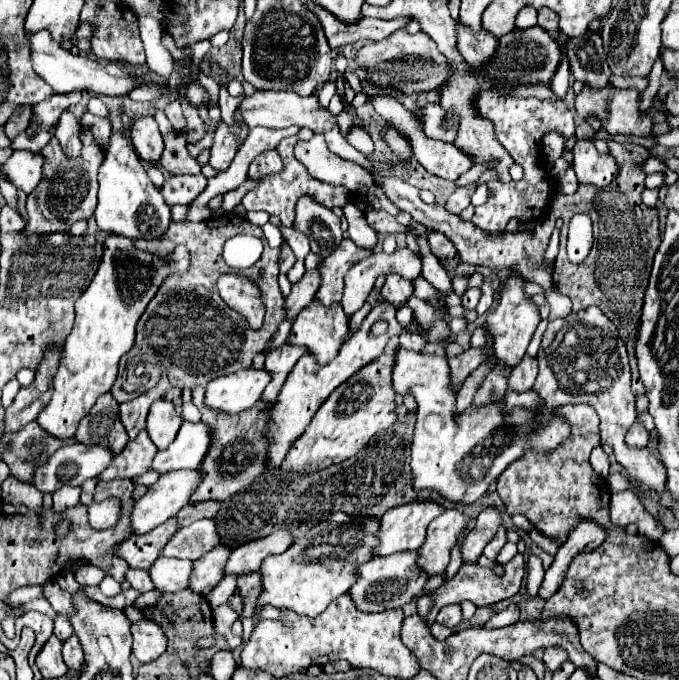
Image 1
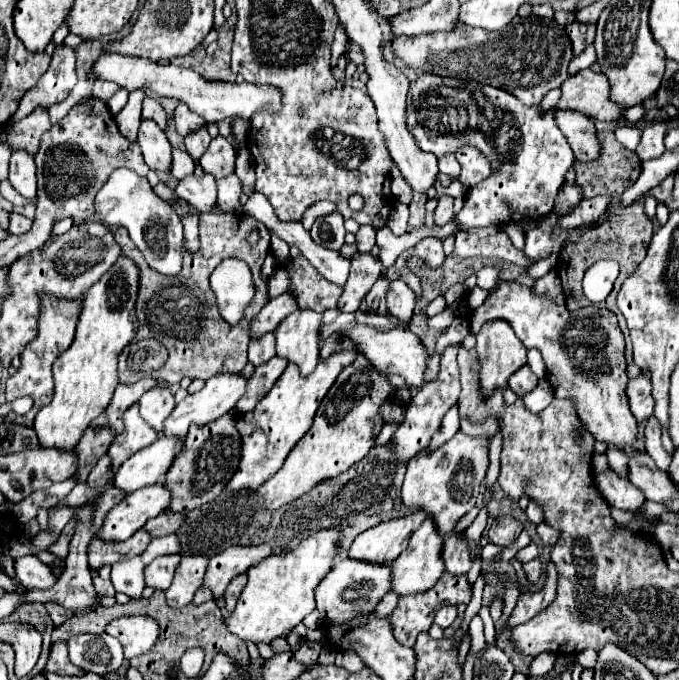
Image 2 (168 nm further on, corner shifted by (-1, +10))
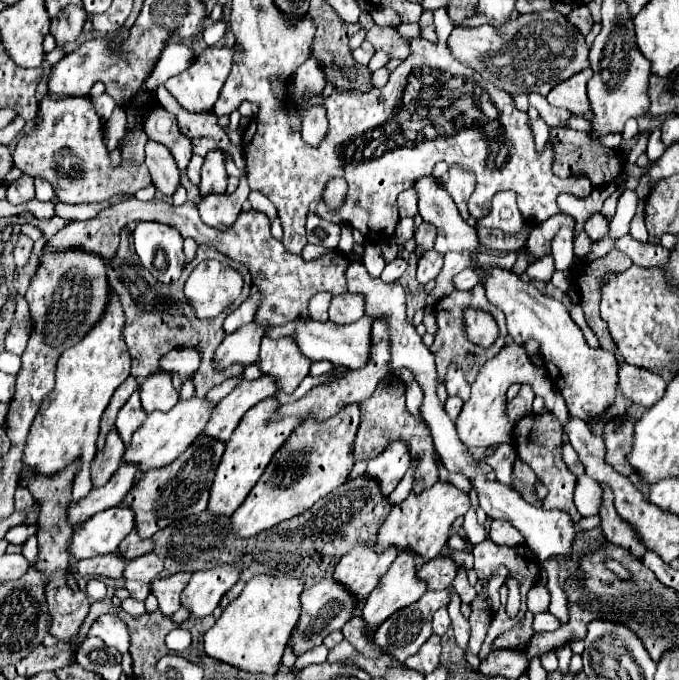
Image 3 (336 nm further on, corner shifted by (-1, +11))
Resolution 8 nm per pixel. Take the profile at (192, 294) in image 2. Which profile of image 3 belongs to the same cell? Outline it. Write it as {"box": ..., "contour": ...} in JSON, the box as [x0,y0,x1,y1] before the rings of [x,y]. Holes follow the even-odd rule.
{"box":[107,227,243,397],"contour":[[[125,227],[121,231],[121,245],[117,251],[115,261],[107,267],[107,279],[109,285],[113,289],[117,289],[117,293],[121,293],[121,303],[125,305],[125,315],[127,315],[127,327],[125,327],[125,341],[131,353],[131,359],[135,361],[131,375],[139,379],[139,369],[145,369],[149,373],[157,373],[161,371],[159,367],[159,359],[169,353],[171,349],[177,347],[191,347],[195,351],[199,351],[201,355],[201,367],[193,377],[193,385],[197,389],[197,395],[205,397],[207,391],[211,391],[213,387],[221,385],[225,379],[241,375],[243,373],[243,365],[241,363],[233,363],[227,369],[215,369],[215,351],[221,345],[223,337],[225,337],[225,329],[223,329],[223,319],[225,317],[215,317],[215,319],[197,319],[195,311],[185,303],[185,295],[183,295],[183,285],[187,275],[195,269],[197,263],[201,263],[203,259],[229,259],[223,253],[219,253],[217,249],[213,249],[211,245],[199,245],[195,259],[185,267],[185,277],[181,277],[175,283],[161,283],[157,279],[151,277],[151,273],[139,263],[139,257],[133,249],[133,237],[129,227]]]}

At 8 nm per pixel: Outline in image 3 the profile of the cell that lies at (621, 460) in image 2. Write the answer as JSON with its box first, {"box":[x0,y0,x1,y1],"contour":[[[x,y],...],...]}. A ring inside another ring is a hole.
{"box":[457,345,568,449],"contour":[[[507,345],[495,357],[487,359],[481,365],[481,369],[479,369],[479,373],[471,385],[471,397],[463,405],[463,411],[457,419],[457,433],[469,449],[471,447],[489,447],[489,445],[497,445],[497,443],[513,443],[513,439],[511,439],[513,425],[509,423],[509,419],[505,419],[507,417],[505,393],[513,383],[531,383],[535,387],[533,391],[537,395],[543,395],[545,407],[559,417],[561,425],[564,427],[568,423],[567,405],[565,405],[559,389],[555,385],[547,385],[549,383],[547,373],[543,369],[535,369],[535,365],[531,363],[529,355],[525,353],[525,349],[521,345]]]}

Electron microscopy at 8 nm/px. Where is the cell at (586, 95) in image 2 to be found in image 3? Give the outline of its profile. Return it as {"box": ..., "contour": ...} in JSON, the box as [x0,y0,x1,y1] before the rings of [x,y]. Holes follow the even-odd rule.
{"box":[547,69,593,115],"contour":[[[585,69],[585,73],[577,73],[577,77],[571,77],[569,81],[551,89],[547,101],[553,107],[565,107],[575,115],[589,115],[591,105],[587,97],[587,83],[591,77],[593,77],[591,69]]]}

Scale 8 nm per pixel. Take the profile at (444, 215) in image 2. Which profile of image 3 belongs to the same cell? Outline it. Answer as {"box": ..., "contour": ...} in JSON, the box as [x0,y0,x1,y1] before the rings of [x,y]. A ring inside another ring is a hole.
{"box":[415,223,437,251],"contour":[[[421,223],[419,229],[415,231],[417,245],[423,247],[423,251],[427,251],[435,245],[435,237],[437,237],[437,227],[433,223]]]}

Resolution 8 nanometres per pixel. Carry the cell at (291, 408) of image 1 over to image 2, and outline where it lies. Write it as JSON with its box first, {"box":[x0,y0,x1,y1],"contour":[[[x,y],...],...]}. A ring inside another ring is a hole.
{"box":[225,348,355,492],"contour":[[[353,348],[341,350],[337,354],[331,354],[327,360],[321,360],[313,374],[303,378],[295,364],[289,364],[287,370],[281,374],[281,378],[275,382],[275,386],[269,390],[261,402],[253,408],[251,416],[249,412],[237,420],[237,432],[241,434],[241,462],[233,474],[233,478],[227,482],[225,490],[239,492],[239,490],[255,490],[261,486],[269,476],[273,476],[281,464],[285,462],[291,448],[299,442],[299,438],[311,428],[313,416],[333,386],[335,378],[341,374],[345,366],[349,366],[355,360]]]}

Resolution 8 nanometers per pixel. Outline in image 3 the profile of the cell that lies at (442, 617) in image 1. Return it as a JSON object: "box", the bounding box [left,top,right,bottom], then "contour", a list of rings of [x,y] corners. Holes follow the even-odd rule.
{"box":[433,607,451,635],"contour":[[[447,607],[445,609],[439,609],[435,615],[433,615],[433,633],[435,635],[443,635],[451,625],[451,619],[449,619],[449,613],[447,613]]]}

